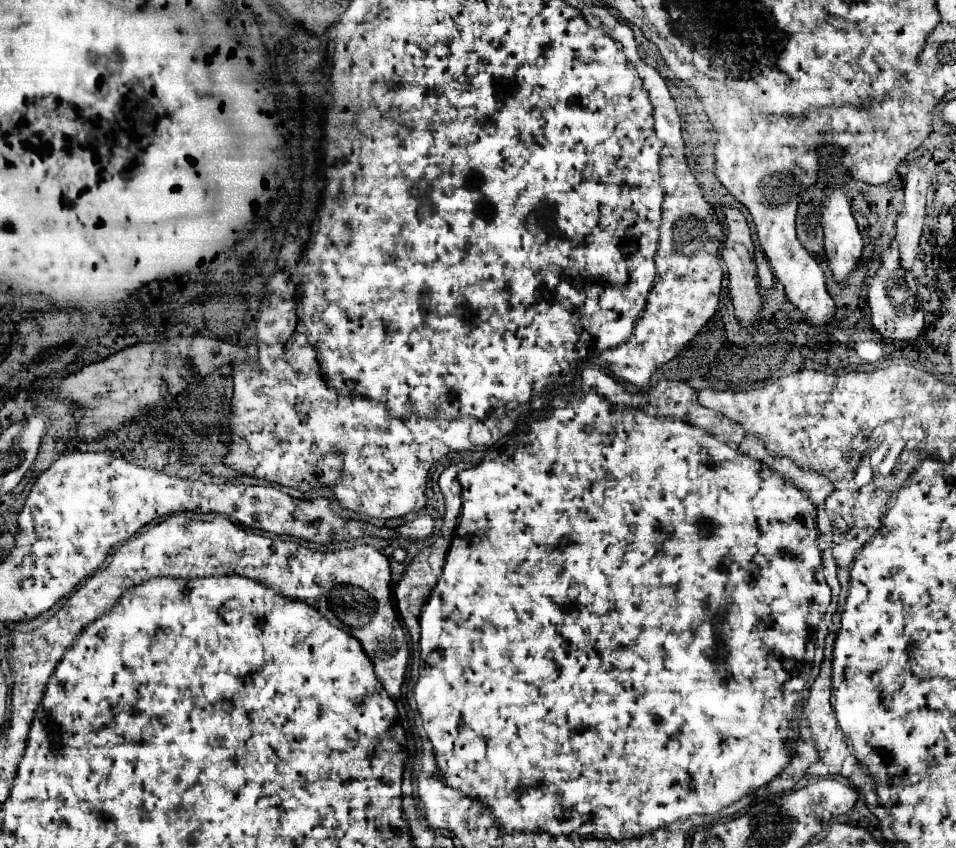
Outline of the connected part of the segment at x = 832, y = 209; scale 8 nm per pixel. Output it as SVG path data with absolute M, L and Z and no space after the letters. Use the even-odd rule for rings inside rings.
M832 188L832 192L828 194L828 198L824 200L824 208L822 208L822 226L824 226L824 246L826 246L826 256L828 256L828 266L832 270L832 276L836 280L836 284L844 286L850 272L856 268L860 254L862 254L862 236L856 228L856 222L850 214L850 200L844 196L844 192L840 188Z

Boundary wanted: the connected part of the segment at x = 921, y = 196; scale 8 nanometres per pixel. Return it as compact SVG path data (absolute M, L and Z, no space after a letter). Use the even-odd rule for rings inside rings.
M908 176L906 188L904 188L904 212L898 214L896 220L896 236L894 242L900 248L900 266L904 270L910 270L914 260L918 258L918 242L924 228L926 218L926 196L928 196L930 182L926 176L912 178Z

